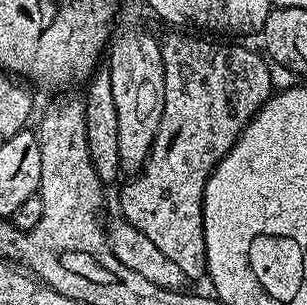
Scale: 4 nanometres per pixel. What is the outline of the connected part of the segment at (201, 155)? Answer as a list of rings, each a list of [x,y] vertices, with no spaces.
[[[171,32],[171,35],[161,42],[161,53],[163,56],[163,75],[165,76],[165,108],[161,112],[161,124],[157,128],[157,136],[153,140],[153,148],[151,155],[147,157],[141,169],[134,175],[135,178],[123,191],[119,194],[119,206],[123,209],[122,217],[129,224],[133,224],[133,228],[137,228],[141,232],[145,232],[145,236],[149,236],[149,240],[153,240],[153,244],[157,244],[160,252],[165,252],[165,256],[169,256],[169,260],[173,260],[173,264],[177,264],[177,268],[181,268],[181,272],[185,272],[188,280],[195,278],[203,278],[207,272],[207,257],[205,256],[205,232],[203,231],[203,197],[205,196],[206,184],[209,176],[217,168],[219,161],[226,156],[233,148],[236,140],[241,136],[243,129],[251,123],[251,117],[261,109],[273,93],[271,84],[271,68],[272,63],[258,49],[250,50],[247,46],[226,46],[226,41],[215,40],[219,42],[206,42],[203,36],[195,36],[199,38],[182,38],[182,33]]]

